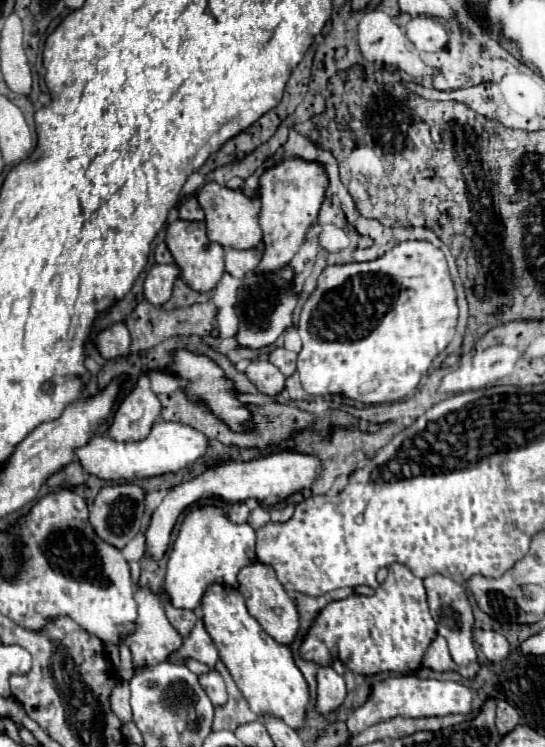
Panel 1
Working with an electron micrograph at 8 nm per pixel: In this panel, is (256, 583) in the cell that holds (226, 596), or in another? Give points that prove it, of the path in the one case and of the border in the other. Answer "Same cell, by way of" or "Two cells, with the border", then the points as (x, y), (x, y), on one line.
Two cells, with the border (237, 588), (245, 599), (250, 615), (260, 623), (262, 629), (276, 643), (289, 647)

